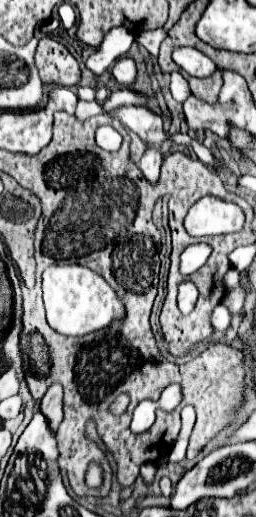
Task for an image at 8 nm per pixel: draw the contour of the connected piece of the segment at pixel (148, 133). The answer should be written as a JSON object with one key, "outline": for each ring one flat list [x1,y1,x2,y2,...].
{"outline":[[120,106,112,112,108,112,110,116,118,118,128,130,136,132,142,140,146,140,152,148,164,142,164,126,162,126,162,118,158,114,154,114,150,108,146,106]]}

